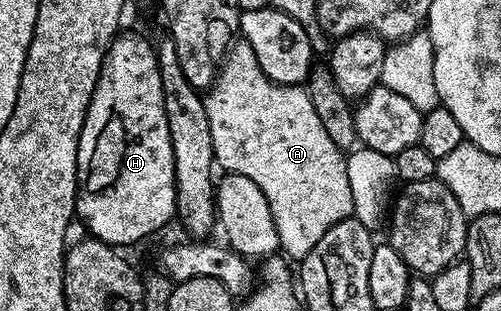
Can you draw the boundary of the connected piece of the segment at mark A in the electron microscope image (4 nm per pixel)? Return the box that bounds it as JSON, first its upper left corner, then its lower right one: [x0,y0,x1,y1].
[204,42,352,261]

